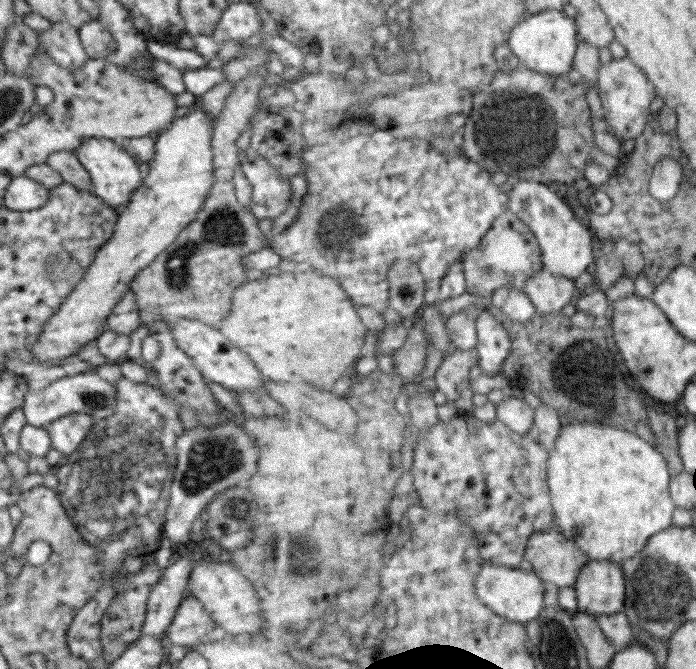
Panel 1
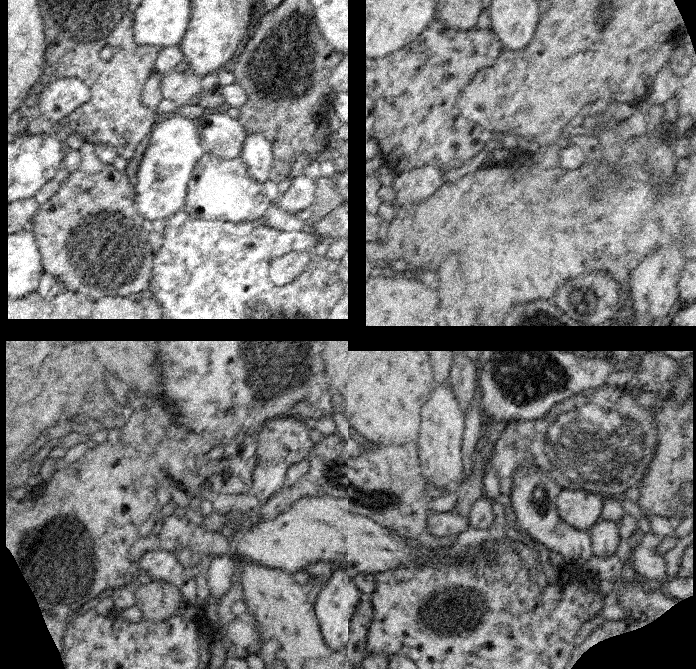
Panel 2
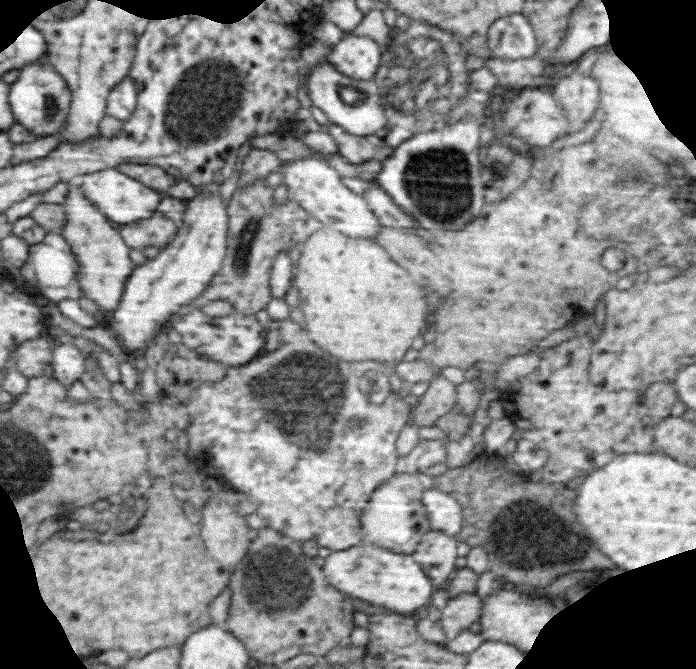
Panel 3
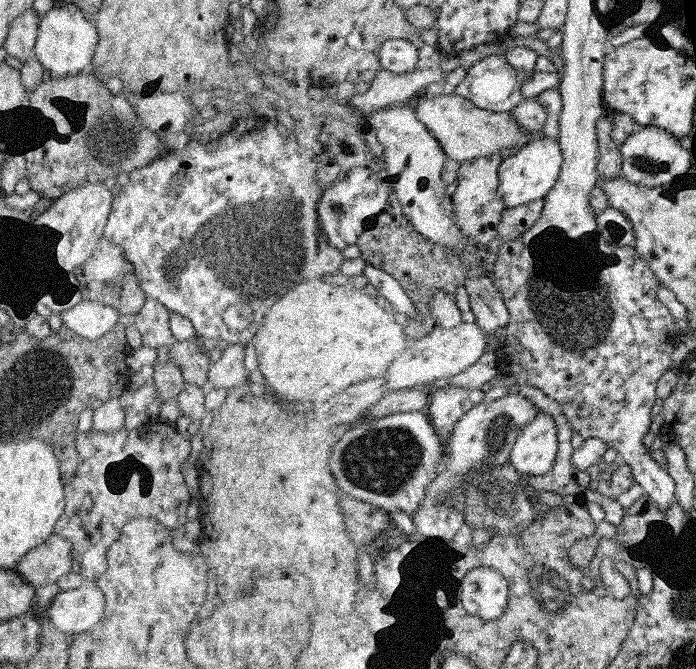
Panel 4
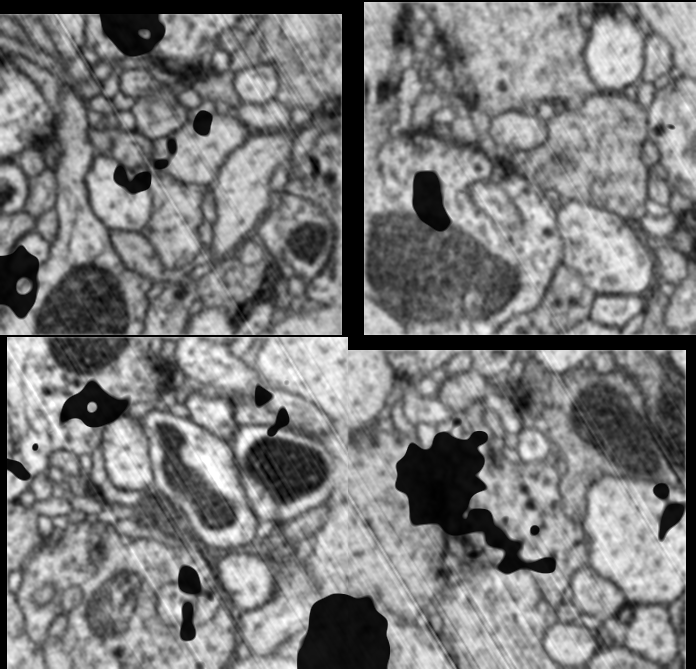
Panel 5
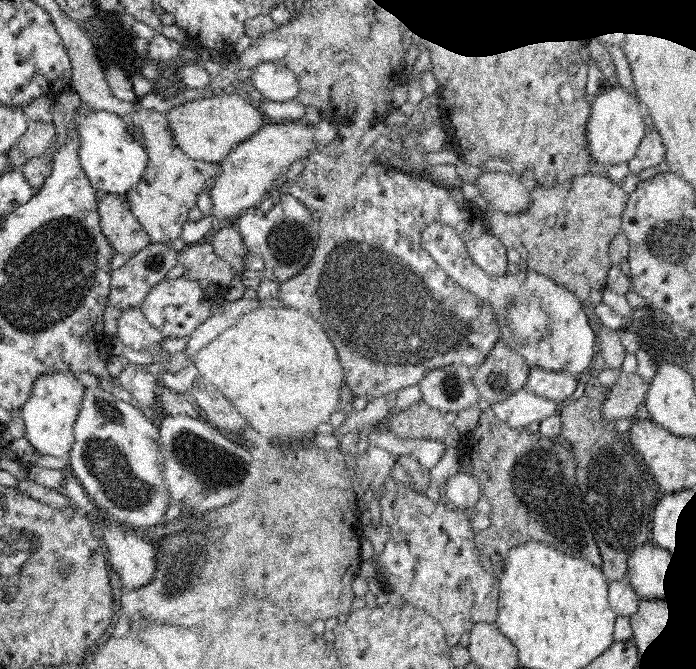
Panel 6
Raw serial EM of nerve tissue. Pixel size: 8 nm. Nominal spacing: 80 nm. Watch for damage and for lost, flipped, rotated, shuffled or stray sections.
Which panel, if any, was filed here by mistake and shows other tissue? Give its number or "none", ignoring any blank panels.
none

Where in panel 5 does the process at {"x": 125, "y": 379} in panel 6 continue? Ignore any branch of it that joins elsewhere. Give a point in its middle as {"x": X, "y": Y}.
{"x": 215, "y": 414}

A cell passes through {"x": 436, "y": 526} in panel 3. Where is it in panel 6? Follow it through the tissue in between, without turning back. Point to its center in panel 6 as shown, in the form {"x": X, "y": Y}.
{"x": 521, "y": 410}

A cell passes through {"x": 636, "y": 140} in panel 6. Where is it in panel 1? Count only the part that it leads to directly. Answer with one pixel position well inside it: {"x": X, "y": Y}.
{"x": 547, "y": 43}

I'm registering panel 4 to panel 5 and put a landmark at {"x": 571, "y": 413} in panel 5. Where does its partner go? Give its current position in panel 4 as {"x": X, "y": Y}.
{"x": 73, "y": 380}

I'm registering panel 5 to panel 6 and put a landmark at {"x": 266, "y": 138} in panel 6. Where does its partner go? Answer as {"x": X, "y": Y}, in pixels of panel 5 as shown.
{"x": 262, "y": 145}

